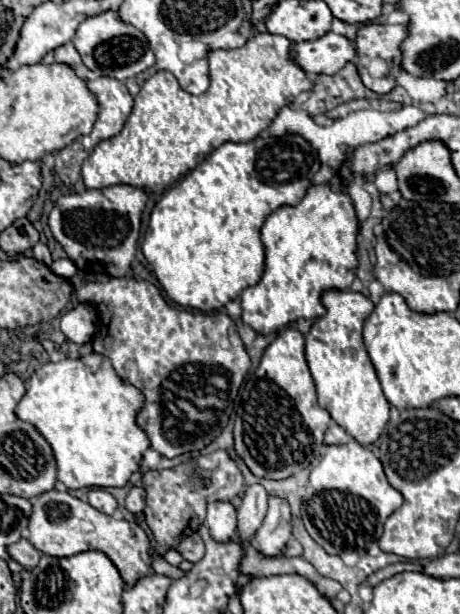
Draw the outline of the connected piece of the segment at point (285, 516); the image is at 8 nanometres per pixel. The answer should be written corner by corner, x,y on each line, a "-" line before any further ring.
270,495
268,513
262,527
254,535
254,543
266,557
282,555
286,541
292,537
292,513
288,501
278,495

